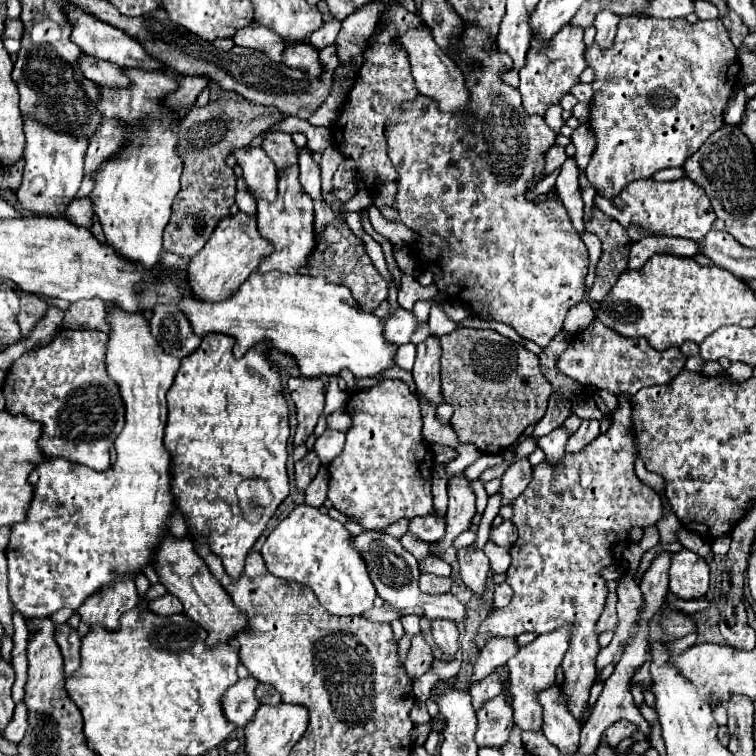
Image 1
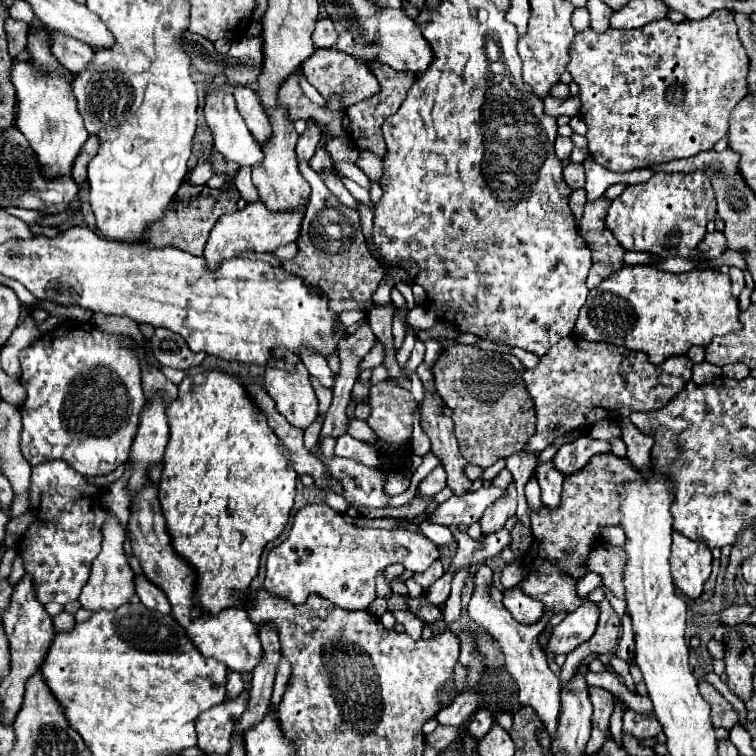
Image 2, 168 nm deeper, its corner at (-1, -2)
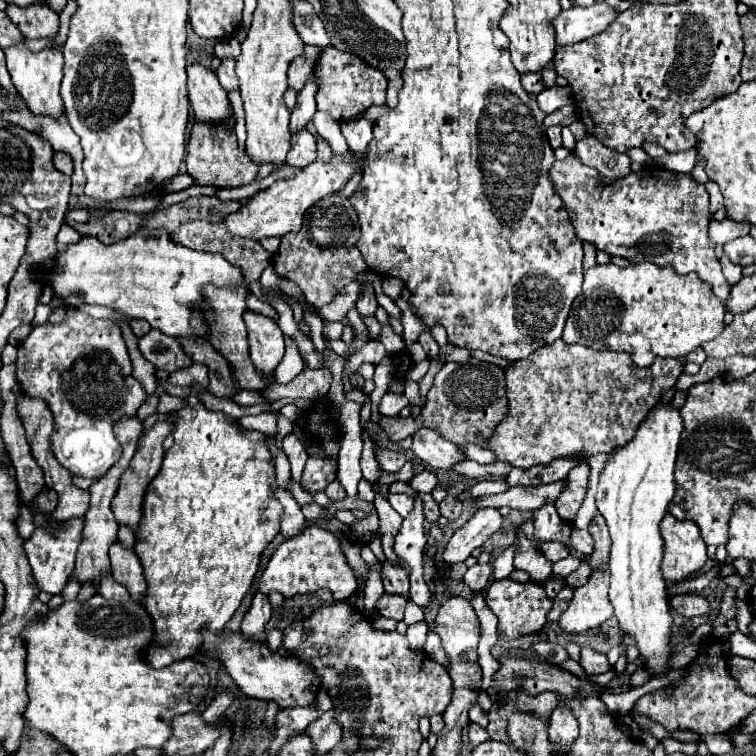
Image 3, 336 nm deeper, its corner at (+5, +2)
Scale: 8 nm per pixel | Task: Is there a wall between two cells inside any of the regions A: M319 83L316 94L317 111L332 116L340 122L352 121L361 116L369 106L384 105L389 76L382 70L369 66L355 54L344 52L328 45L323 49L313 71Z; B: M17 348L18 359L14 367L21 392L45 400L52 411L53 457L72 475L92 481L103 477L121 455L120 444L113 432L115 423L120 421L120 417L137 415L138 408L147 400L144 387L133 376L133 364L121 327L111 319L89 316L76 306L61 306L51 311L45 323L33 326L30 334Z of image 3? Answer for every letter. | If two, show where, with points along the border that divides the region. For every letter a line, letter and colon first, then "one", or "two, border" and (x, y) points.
A: one
B: one

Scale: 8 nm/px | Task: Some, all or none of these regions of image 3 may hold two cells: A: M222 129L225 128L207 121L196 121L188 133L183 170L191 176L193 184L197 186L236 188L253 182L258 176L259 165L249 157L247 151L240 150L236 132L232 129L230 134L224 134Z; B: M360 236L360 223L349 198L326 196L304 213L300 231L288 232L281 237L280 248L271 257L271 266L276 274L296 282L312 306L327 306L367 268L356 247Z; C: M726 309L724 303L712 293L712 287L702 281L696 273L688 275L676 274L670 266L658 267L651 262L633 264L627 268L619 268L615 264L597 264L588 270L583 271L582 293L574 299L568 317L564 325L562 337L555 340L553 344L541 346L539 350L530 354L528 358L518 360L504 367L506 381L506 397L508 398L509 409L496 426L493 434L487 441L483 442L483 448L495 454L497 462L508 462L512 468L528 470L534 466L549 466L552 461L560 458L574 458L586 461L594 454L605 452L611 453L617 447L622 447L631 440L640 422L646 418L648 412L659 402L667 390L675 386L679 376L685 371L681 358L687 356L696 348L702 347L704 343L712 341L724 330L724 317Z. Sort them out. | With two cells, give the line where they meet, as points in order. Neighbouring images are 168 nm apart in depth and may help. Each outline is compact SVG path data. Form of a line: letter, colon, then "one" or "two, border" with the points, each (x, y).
A: one
B: one
C: two, border (560, 339), (598, 350), (624, 351), (636, 367), (646, 367), (660, 357), (679, 359)

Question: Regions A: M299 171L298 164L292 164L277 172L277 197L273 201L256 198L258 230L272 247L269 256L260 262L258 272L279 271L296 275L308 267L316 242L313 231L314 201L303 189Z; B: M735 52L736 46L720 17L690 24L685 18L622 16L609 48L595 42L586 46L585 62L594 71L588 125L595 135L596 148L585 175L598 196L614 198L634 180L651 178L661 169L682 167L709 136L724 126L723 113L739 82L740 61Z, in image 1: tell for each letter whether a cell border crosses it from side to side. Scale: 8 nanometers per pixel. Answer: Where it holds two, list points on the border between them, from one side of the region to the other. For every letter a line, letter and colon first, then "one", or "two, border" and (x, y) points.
A: one
B: one

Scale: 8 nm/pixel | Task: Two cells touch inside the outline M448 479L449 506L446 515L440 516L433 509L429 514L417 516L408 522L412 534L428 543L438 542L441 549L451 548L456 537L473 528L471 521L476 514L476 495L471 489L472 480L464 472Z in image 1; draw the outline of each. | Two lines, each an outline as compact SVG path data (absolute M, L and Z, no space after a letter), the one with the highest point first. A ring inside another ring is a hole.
M464 472L448 478L447 493L449 506L446 513L446 536L441 537L438 546L448 549L453 546L453 541L465 530L473 528L472 518L475 516L476 495L471 489L471 481Z
M433 509L425 516L417 516L408 522L409 531L421 540L431 543L438 542L446 536L446 515L440 516Z

